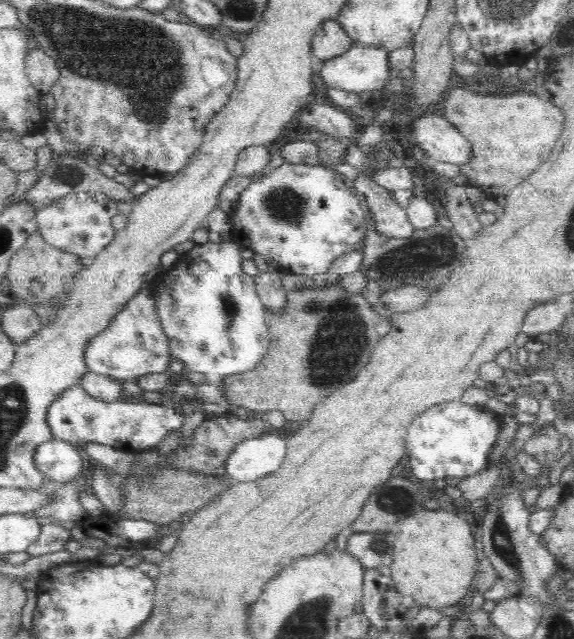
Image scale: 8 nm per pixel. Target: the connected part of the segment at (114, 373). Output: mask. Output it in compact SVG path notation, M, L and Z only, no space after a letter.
M152 286L138 291L124 309L114 316L108 328L97 334L84 350L88 371L106 375L121 382L152 373L161 373L170 364L170 343L158 319Z

